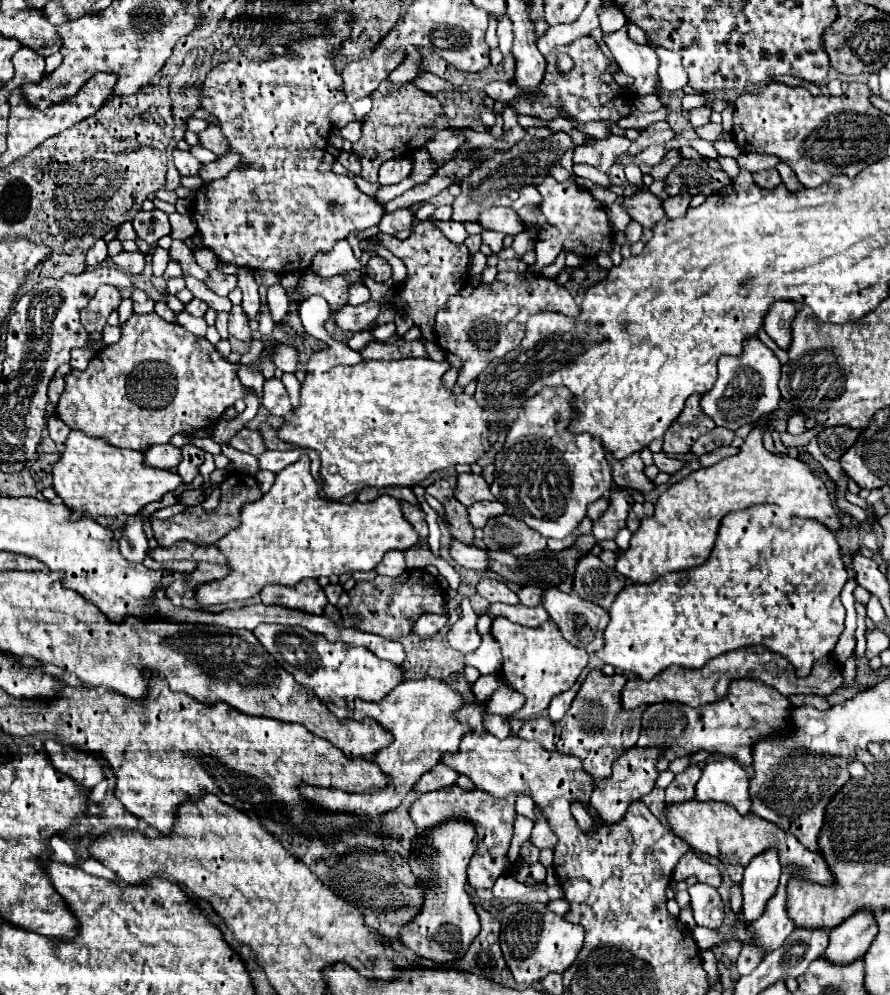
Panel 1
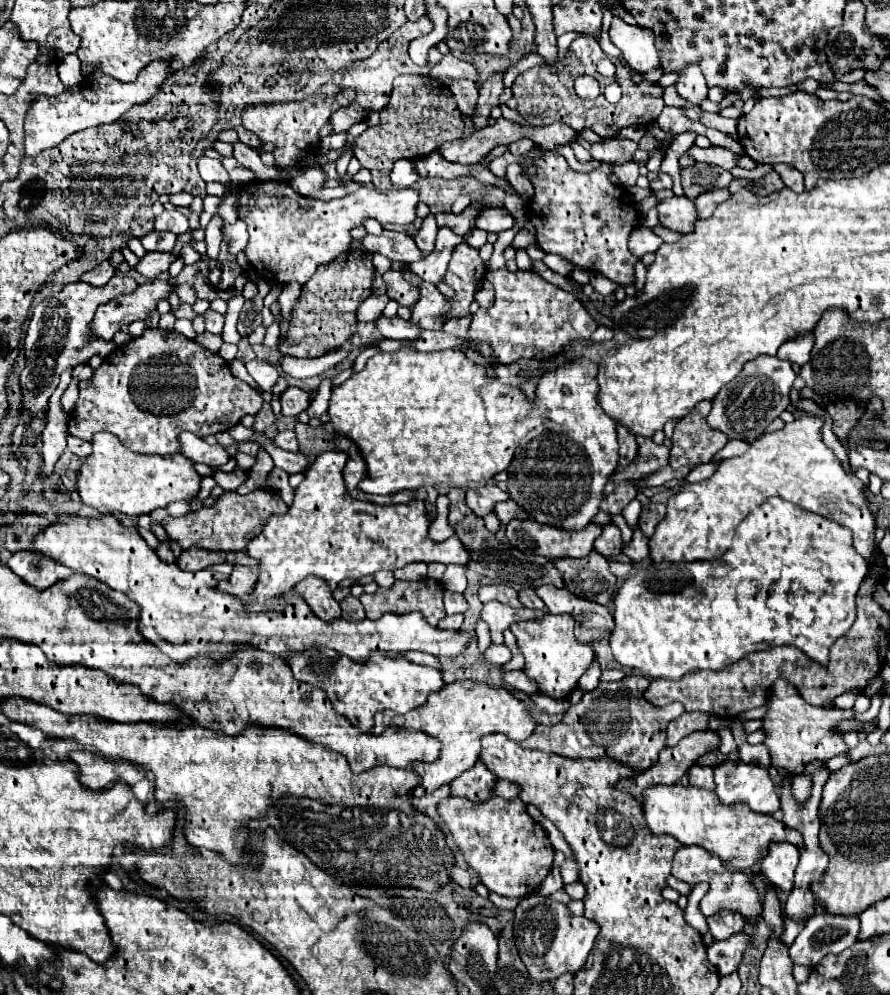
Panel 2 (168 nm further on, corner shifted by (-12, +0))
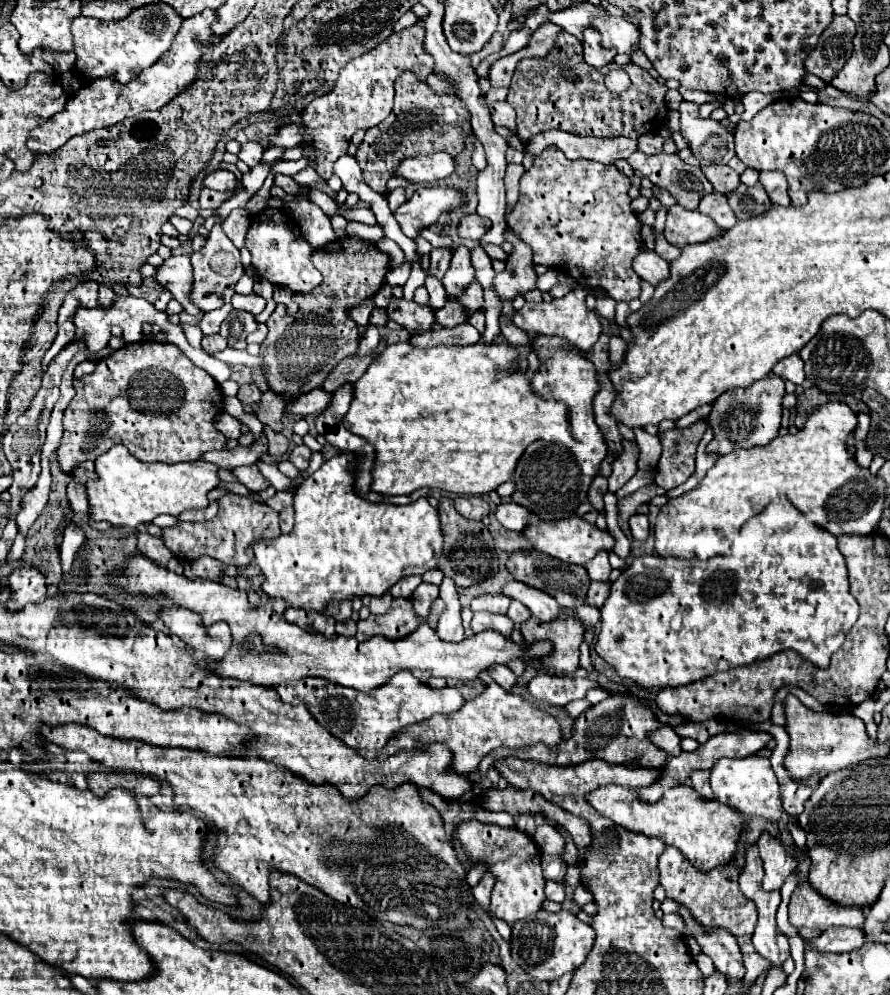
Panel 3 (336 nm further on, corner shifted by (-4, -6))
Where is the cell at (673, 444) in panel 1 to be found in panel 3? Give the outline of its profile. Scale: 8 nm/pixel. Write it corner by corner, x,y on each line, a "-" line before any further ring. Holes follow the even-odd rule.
700,419
686,429
666,431
662,437
662,459
658,461
656,485
670,491
682,485
694,473
694,457
698,441
706,431
706,421

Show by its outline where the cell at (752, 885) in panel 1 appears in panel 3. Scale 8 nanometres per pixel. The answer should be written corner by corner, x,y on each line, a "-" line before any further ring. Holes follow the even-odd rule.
762,833
758,839
760,857
764,861
764,879
762,887
766,891
780,889
786,881
786,877
796,869
796,857
792,857
778,837
772,837
770,833

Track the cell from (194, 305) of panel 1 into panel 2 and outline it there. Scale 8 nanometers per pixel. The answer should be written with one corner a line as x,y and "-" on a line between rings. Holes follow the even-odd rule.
208,309
204,313
204,319
206,319
206,331
214,333
214,335
222,335
222,327
224,327
224,317
212,309

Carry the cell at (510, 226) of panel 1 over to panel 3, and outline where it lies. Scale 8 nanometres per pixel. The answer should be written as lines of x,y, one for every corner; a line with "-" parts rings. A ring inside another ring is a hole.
466,215
466,217
462,217
462,221
458,225
458,233
460,233
460,237
468,237
468,239
478,241
486,235
490,225
492,223
488,223
488,219
484,219
480,215

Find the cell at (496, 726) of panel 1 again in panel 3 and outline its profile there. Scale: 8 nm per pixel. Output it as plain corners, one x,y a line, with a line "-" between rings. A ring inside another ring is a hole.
492,683
486,687
484,693
480,693
474,699
468,699
464,707
456,711
456,715
432,715
432,719
426,719
424,723
404,727
404,731
400,731
388,741
382,753
390,756
403,749
418,749
419,743
442,741
452,751
452,771
456,771
458,775
468,775
476,771
484,755
502,745
510,749
520,749
540,741
546,743
548,747
554,747
560,739
562,739
560,727
552,715
538,709
534,701
506,693
502,687
-
412,737
420,737
420,740
412,741

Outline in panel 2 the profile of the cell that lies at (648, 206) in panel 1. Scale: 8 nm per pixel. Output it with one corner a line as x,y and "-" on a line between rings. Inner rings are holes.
672,197
670,201
662,201
658,205
658,213
660,223
678,233
692,233
698,219
694,201
688,197

